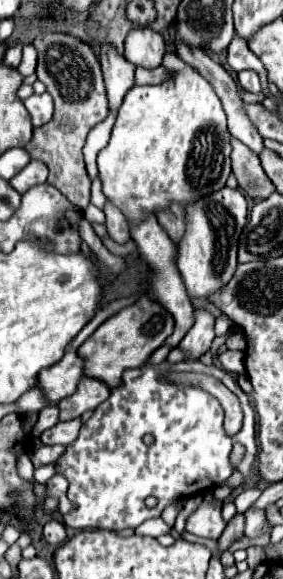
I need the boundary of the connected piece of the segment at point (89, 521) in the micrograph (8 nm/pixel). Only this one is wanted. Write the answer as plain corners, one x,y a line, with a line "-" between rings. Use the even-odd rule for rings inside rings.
163,361
159,365
145,363
139,369
127,369
123,383
111,389
111,395
83,423
75,443
67,445
63,455
55,461
55,473
69,481
67,497
73,503
73,511
63,515
63,525
71,529
133,529
151,517
159,517
175,499
187,499
199,491
215,489
225,483
235,469
239,469
247,481
257,481
255,459
255,409
231,373
215,365
203,365
201,361
181,361
177,365
-
161,369
199,371
217,377
241,401
245,415
241,433
229,437
223,431
223,407
213,395
199,387
165,383
159,379
-
145,435
153,435
155,441
145,445
-
233,443
245,447
245,455
237,467
229,461
-
149,495
159,501
153,509
145,507

